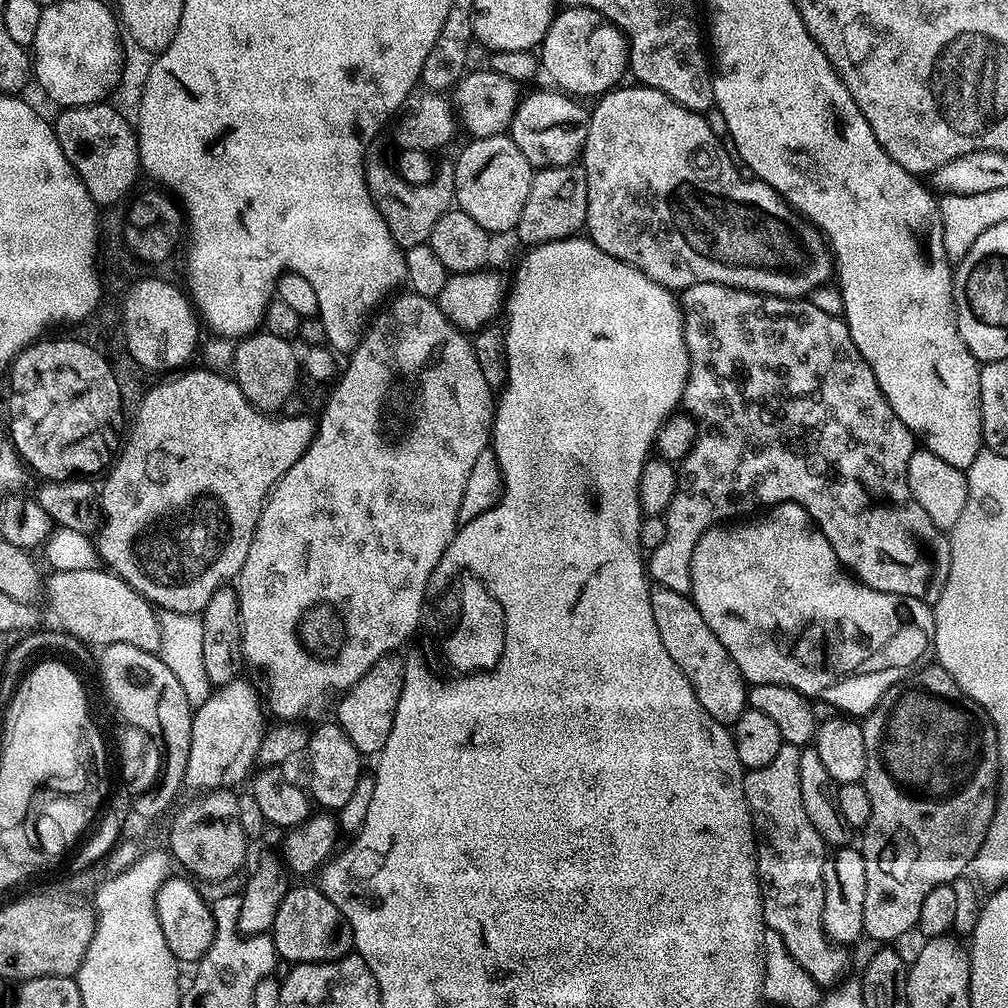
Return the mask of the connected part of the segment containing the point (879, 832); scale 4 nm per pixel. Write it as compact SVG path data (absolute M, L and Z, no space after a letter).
M923 668L888 688L862 720L868 759L862 783L870 794L870 822L862 830L866 862L864 936L883 942L894 942L890 940L919 925L922 902L934 886L952 884L968 872L968 864L978 854L994 818L1000 782L998 738L988 713L964 695L945 668Z

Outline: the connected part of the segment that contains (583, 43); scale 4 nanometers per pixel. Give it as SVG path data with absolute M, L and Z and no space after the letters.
M565 7L552 17L544 43L538 48L538 64L555 87L576 98L599 98L612 91L630 68L630 41L620 27L592 8Z

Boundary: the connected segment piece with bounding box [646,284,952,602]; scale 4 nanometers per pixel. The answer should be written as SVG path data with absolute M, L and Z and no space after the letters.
M695 284L683 289L682 315L684 317L684 341L688 347L688 381L684 387L682 408L696 421L697 433L691 450L686 453L683 460L679 461L676 493L673 494L672 501L662 513L665 522L665 537L647 557L647 575L659 587L685 594L691 593L694 546L698 546L698 538L702 538L702 534L706 534L708 528L714 528L718 524L743 517L745 514L755 513L757 511L755 508L759 504L771 506L791 502L808 511L808 516L830 542L841 565L850 570L851 575L855 576L860 583L874 590L882 590L890 594L906 594L910 598L935 602L942 594L946 586L946 578L950 574L952 541L941 528L934 526L934 522L930 522L926 510L922 510L922 506L914 502L914 494L910 494L908 463L916 452L918 441L902 422L902 418L894 414L890 402L886 402L878 386L878 378L874 378L874 370L870 370L866 358L862 358L858 346L854 346L854 338L850 338L850 330L843 319L818 310L808 298L765 296L758 292L731 288L725 284Z

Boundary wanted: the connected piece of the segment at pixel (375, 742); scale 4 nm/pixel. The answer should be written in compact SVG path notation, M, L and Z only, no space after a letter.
M396 654L382 657L358 682L343 693L340 705L336 708L335 723L354 742L354 746L362 754L378 754L386 746L386 738L390 738L390 726L394 726L394 714L398 710L398 698L404 685L404 660Z

